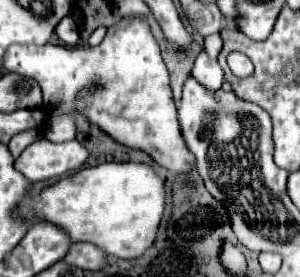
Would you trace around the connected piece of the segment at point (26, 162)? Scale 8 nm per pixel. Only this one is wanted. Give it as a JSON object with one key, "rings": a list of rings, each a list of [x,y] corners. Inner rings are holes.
{"rings":[[[40,138],[16,158],[16,170],[28,180],[40,182],[82,168],[88,162],[88,156],[88,148],[84,148],[78,140],[54,144]]]}

